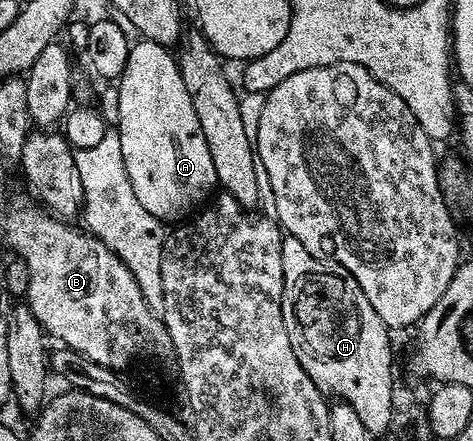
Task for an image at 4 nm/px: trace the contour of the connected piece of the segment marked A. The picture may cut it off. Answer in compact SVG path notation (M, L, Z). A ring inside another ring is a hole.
M143 38L129 47L124 73L118 78L118 135L122 142L122 162L138 202L161 222L180 222L191 217L213 195L212 188L217 187L217 182L210 149L206 147L206 138L202 138L198 114L194 114L194 102L186 90L186 82L182 82L177 57L168 52L171 51L165 45Z

